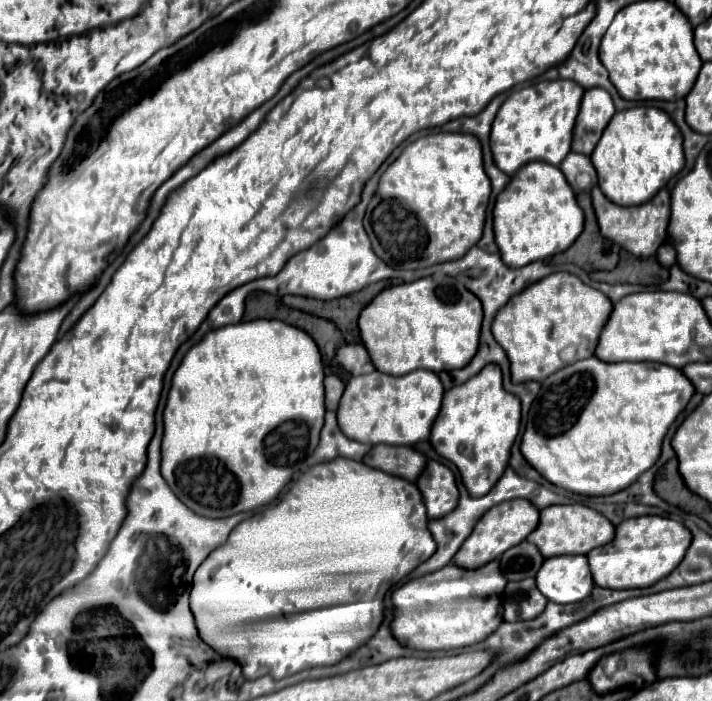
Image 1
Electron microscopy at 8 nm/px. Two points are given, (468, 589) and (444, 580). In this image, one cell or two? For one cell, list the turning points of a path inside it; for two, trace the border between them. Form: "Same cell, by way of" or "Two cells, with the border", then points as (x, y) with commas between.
Same cell, by way of (453, 588)

